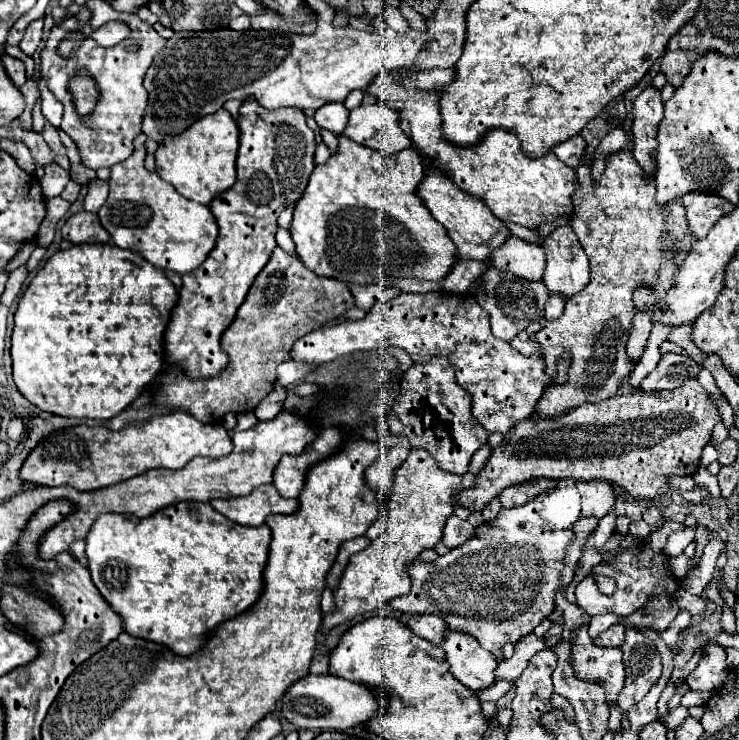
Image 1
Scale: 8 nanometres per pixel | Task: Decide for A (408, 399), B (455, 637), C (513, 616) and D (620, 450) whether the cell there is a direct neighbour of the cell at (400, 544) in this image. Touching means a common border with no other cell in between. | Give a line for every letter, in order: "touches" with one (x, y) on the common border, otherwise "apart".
A: touches (437, 460)
B: apart
C: touches (410, 580)
D: touches (457, 497)

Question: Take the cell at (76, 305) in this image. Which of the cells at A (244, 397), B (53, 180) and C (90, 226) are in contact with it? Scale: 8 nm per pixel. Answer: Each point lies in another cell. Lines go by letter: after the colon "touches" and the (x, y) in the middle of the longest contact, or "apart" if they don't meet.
A: touches (157, 376)
B: apart
C: touches (92, 242)

